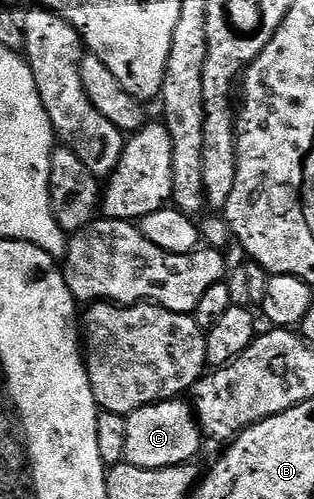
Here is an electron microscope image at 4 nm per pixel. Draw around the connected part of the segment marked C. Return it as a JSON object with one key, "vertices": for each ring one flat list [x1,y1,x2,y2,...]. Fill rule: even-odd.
{"vertices":[[170,400,168,402,156,402,150,406,139,408,126,417,127,444,125,448,125,461,135,468,171,468,172,466,184,466,194,461,193,457,201,450,203,435,200,426,197,425,195,411,188,401]]}

